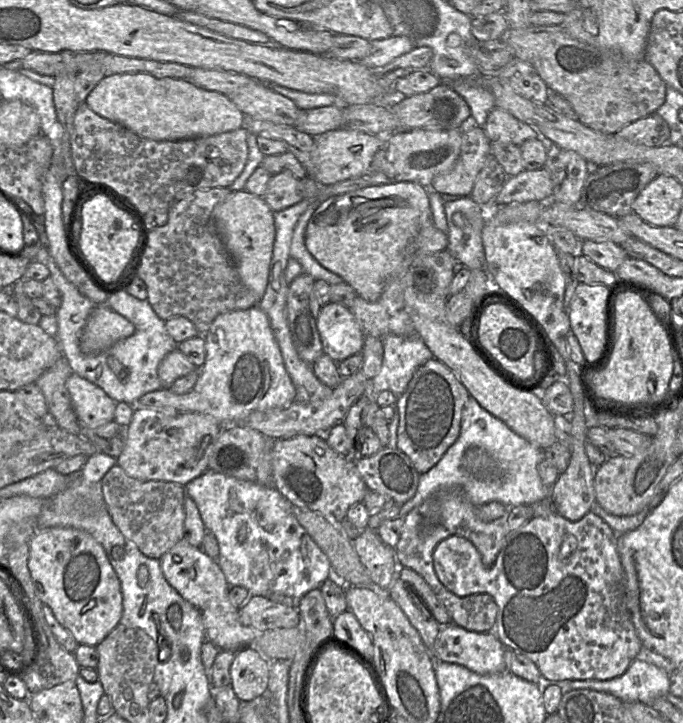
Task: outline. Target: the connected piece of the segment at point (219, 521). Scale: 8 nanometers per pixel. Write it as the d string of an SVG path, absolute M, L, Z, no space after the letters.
M207 470L199 477L187 483L184 488L187 496L190 497L196 504L206 530L212 532L218 541L219 556L217 559L217 563L223 571L230 588L234 586L241 586L246 588L251 596L263 596L269 598L269 596L271 595L279 595L290 598L291 600L297 602L309 591L316 588L320 588L320 586L327 579L332 580L334 583L338 584L340 587L344 587L345 589L348 586L353 586L348 585L335 572L335 570L331 566L327 555L322 551L322 549L317 545L313 538L308 534L308 532L301 526L301 524L296 519L296 516L294 514L295 506L293 506L293 504L287 498L285 498L275 487L264 486L255 482L227 476L213 470Z

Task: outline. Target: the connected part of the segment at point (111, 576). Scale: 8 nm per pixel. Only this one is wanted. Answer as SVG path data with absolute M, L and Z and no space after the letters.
M49 527L38 529L29 541L28 568L41 601L51 608L57 621L74 636L79 644L96 647L120 623L123 614L120 580L108 559L105 549L89 533L71 527Z

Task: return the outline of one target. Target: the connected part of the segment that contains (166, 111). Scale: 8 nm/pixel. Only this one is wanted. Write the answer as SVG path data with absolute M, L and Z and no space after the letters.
M147 73L104 77L84 103L102 118L157 141L194 139L243 127L244 114L227 96L198 87L190 80L159 79Z

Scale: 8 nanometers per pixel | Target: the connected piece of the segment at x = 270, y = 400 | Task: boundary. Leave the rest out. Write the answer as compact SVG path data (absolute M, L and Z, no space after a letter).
M255 305L246 310L236 310L227 313L220 314L216 317L216 319L211 324L208 332L206 334L199 334L204 336L205 340L205 351L206 358L203 366L200 368L200 376L193 387L193 389L185 394L175 394L171 392L168 388L161 388L160 390L155 390L152 392L148 392L142 395L138 400L135 407L148 407L148 408L174 408L179 412L197 412L212 416L217 422L222 425L231 425L241 423L251 412L259 410L264 411L272 408L285 408L289 406L293 401L295 401L296 397L296 389L292 383L290 376L288 375L283 357L280 351L280 348L277 344L277 341L274 337L273 331L270 326L270 321L266 313L259 307L259 305Z

